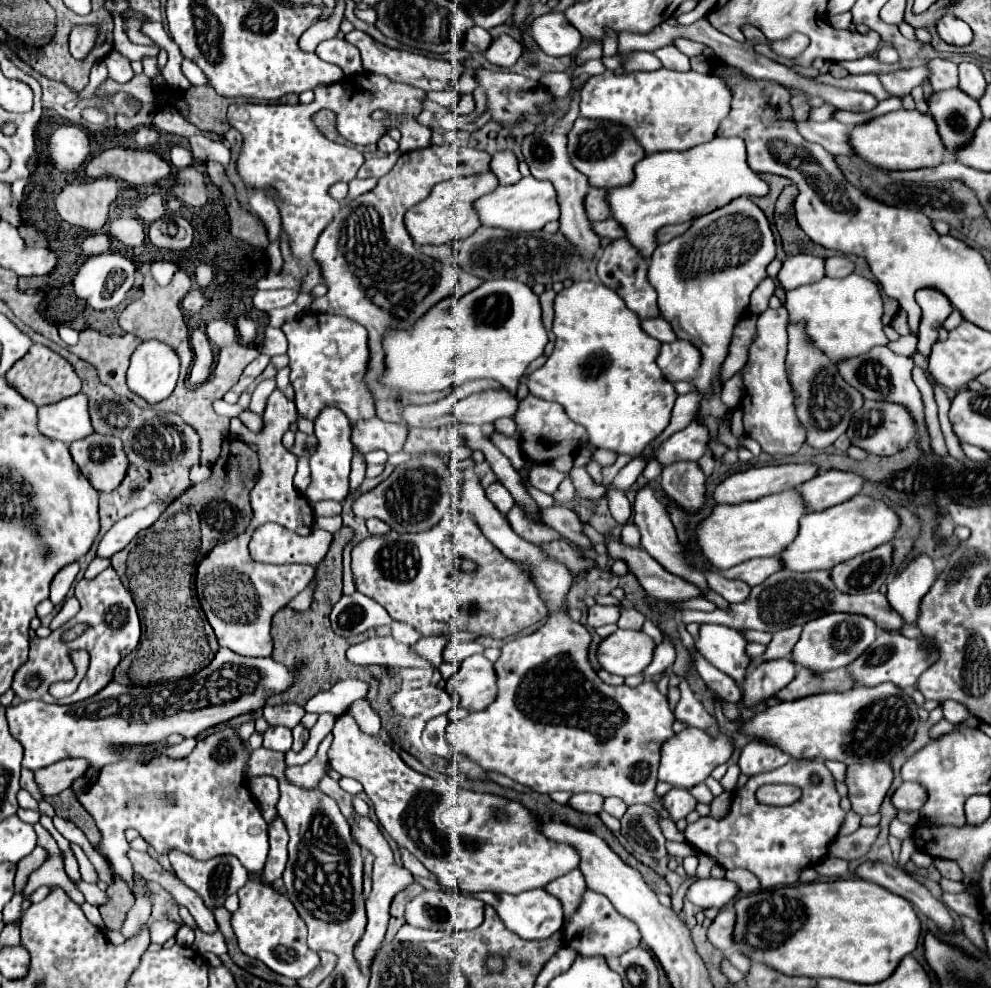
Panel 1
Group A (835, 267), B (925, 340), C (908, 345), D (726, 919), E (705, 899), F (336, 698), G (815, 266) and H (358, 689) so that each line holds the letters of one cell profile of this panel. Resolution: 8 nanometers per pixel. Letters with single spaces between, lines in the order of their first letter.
A
B
C
D
E
F H
G

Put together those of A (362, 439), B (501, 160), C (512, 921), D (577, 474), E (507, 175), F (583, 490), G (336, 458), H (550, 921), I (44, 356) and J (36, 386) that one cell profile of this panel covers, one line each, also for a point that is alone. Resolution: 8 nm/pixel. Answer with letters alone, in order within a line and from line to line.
A
B E
C H
D F
G
I J

